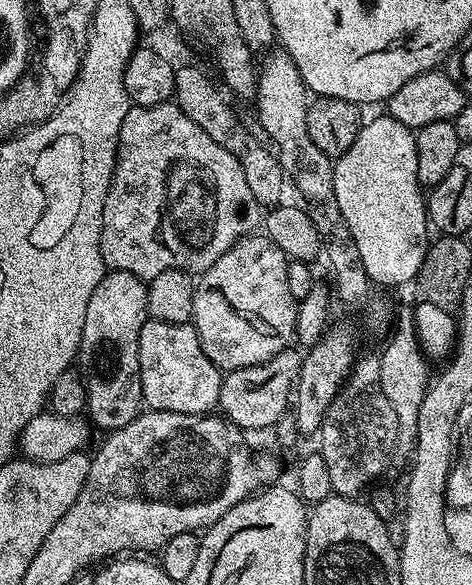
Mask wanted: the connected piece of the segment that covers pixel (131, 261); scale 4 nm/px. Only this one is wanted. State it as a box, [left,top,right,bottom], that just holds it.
[101,103,261,281]

